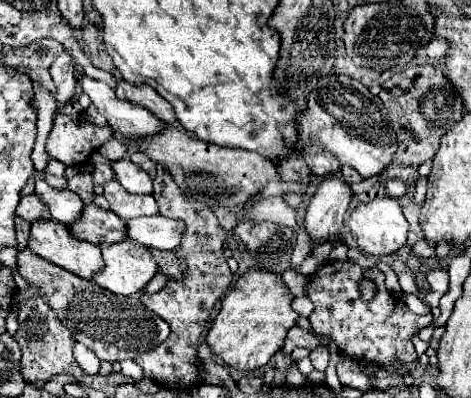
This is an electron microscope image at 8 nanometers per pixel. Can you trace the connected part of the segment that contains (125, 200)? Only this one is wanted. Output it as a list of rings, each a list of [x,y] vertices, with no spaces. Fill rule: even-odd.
[[[117,179],[105,183],[105,199],[111,205],[111,211],[121,219],[133,219],[141,215],[157,215],[157,203],[153,195],[133,195],[125,191]]]

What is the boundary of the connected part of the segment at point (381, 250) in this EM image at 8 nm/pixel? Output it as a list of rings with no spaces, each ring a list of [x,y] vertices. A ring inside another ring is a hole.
[[[377,197],[369,203],[359,203],[349,217],[349,225],[351,225],[351,235],[355,237],[357,247],[373,257],[391,255],[391,253],[399,251],[407,241],[409,223],[407,223],[397,199],[391,199],[391,197]]]

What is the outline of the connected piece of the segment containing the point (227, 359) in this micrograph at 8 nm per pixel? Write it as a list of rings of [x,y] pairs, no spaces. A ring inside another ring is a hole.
[[[251,269],[247,271],[243,277],[239,277],[233,285],[233,289],[225,295],[223,305],[219,315],[213,319],[213,325],[209,329],[209,333],[205,335],[205,343],[211,347],[211,351],[215,353],[215,357],[221,359],[221,363],[235,367],[239,371],[253,371],[259,369],[263,365],[267,365],[267,361],[271,359],[273,353],[277,353],[283,347],[283,339],[287,335],[287,331],[297,325],[297,313],[291,309],[291,301],[293,295],[291,291],[283,285],[279,275],[273,275],[269,271],[259,271],[259,269]]]

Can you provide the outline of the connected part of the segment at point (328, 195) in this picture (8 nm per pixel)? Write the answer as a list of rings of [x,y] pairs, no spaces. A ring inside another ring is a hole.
[[[329,177],[319,183],[311,197],[309,211],[305,213],[305,225],[313,243],[319,243],[339,231],[351,199],[353,191],[341,179]]]

